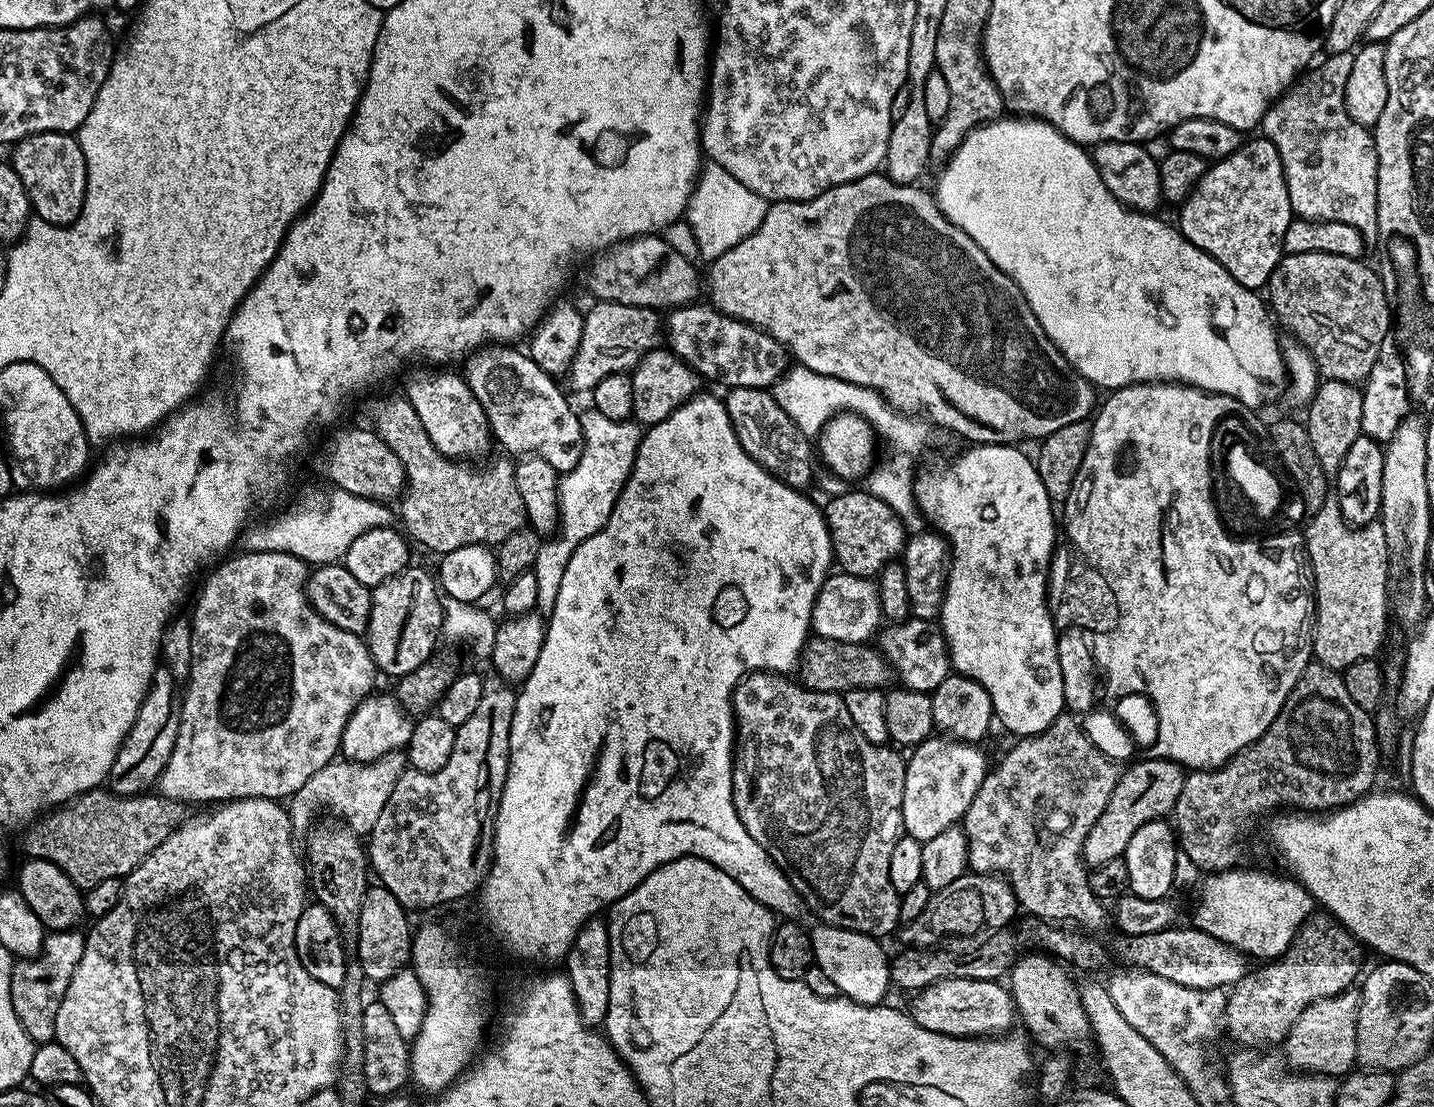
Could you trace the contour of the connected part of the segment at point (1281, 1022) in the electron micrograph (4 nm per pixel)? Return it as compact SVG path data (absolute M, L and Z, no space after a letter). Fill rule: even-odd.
M1313 914L1301 926L1287 952L1279 959L1265 963L1265 968L1249 971L1240 983L1228 992L1228 1005L1224 1011L1227 1035L1232 1035L1240 1046L1276 1046L1288 1037L1290 1026L1298 1022L1298 1014L1314 1000L1330 998L1351 989L1361 979L1360 963L1364 960L1365 949L1336 920L1327 914Z

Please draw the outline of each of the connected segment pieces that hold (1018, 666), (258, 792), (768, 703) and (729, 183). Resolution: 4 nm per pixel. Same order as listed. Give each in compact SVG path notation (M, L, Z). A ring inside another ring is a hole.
M1001 442L999 444L978 444L965 447L965 452L961 456L956 456L945 468L928 468L924 473L921 471L915 477L914 487L916 490L917 509L929 520L931 527L939 532L948 542L950 549L950 563L948 565L948 584L944 587L944 600L940 604L940 614L938 623L944 632L944 637L948 643L948 658L951 667L961 676L974 678L990 694L992 711L998 724L1001 724L1008 732L1013 732L1013 737L1033 736L1054 718L1058 718L1065 711L1064 683L1062 682L1062 666L1058 658L1058 646L1053 635L1054 625L1051 621L1051 610L1049 608L1050 591L1050 569L1052 557L1057 551L1056 528L1058 532L1058 516L1052 513L1054 501L1050 494L1046 494L1046 486L1042 486L1042 478L1038 474L1033 457L1027 456L1024 452L1019 452L1016 448L1011 448L1011 443Z
M241 551L241 556L229 555L225 564L217 563L211 569L208 581L200 588L200 597L196 600L196 609L190 615L192 626L192 665L186 681L188 689L184 692L184 705L179 705L180 729L177 730L177 742L170 754L170 760L161 772L158 781L159 795L178 800L185 805L227 802L230 800L263 800L283 801L291 798L295 792L302 790L322 766L337 759L340 752L340 739L348 729L348 722L353 712L373 695L378 669L372 660L367 643L357 633L347 632L322 618L308 601L308 577L310 565L299 560L294 554L285 552L249 552Z
M753 672L745 676L732 693L732 710L736 722L732 801L738 810L738 818L742 818L742 826L746 826L750 838L754 838L754 842L762 845L770 854L772 861L788 875L794 890L798 890L798 894L804 900L807 911L813 912L817 921L877 938L885 938L884 936L890 935L892 931L893 935L901 923L901 893L896 892L894 882L890 882L890 854L901 836L905 835L902 818L902 790L906 786L905 757L900 757L901 753L895 747L870 742L870 738L866 738L866 734L862 734L858 726L854 726L854 718L850 718L850 710L846 710L843 695L834 692L815 692L784 674Z
M711 162L701 167L700 174L688 199L686 221L693 228L693 236L700 247L700 255L705 261L711 262L721 256L730 246L742 242L758 226L762 226L762 218L766 218L769 201L762 199L750 186L742 186L730 170Z

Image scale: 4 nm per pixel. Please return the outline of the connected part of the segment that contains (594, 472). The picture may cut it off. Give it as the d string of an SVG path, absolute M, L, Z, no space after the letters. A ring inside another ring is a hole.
M586 408L580 412L580 425L584 432L582 458L574 470L563 473L560 479L558 536L545 539L541 543L532 569L538 583L536 609L545 618L553 614L566 565L573 557L574 550L586 538L598 533L609 521L617 498L620 497L621 490L632 473L637 448L644 433L643 427L637 421L610 419L593 408Z

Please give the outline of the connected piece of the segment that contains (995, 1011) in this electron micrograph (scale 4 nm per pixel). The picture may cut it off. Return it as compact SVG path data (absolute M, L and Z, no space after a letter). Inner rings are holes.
M942 978L930 986L920 989L911 997L906 1011L914 1023L922 1030L934 1030L934 1034L947 1036L966 1036L969 1038L996 1038L1007 1033L1017 1019L1018 1013L1012 1002L1011 991L1003 983L994 980L975 980L974 978Z

